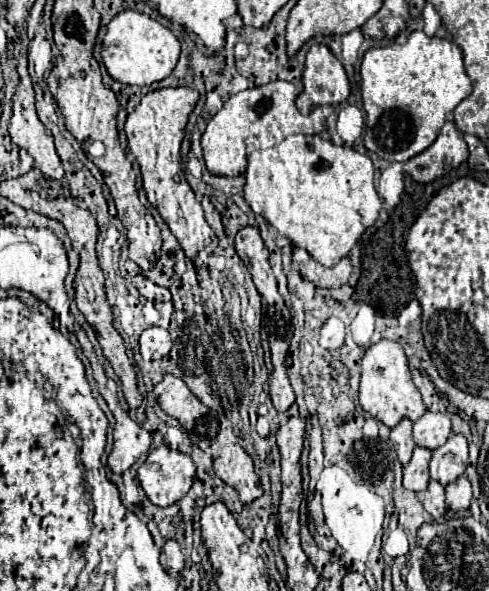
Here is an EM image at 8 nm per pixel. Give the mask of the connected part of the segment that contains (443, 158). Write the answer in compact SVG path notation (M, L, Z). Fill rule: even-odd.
M446 123L438 139L412 161L404 163L404 171L418 183L430 183L436 177L442 177L452 167L458 167L468 159L468 147L462 137L462 131L454 123Z

